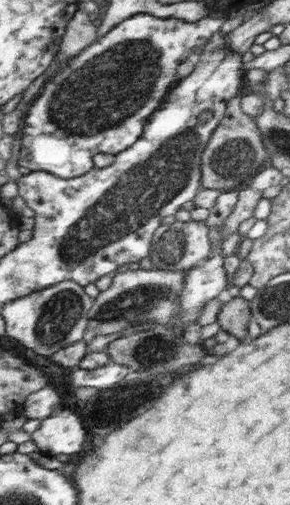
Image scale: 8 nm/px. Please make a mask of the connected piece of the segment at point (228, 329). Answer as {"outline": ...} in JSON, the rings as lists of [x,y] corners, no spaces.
{"outline":[[[240,296],[222,304],[217,322],[226,333],[242,341],[248,336],[248,323],[252,316],[250,302]]]}

